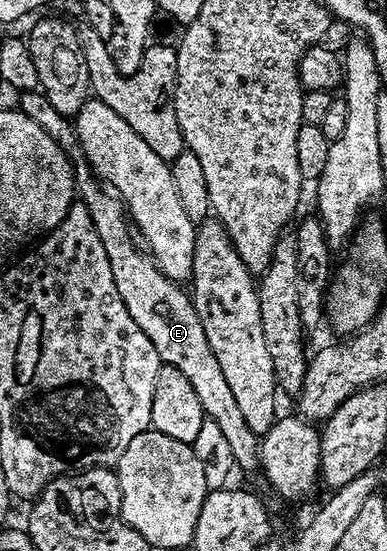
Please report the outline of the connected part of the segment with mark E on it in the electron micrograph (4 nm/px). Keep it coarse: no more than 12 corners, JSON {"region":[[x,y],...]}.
{"region":[[40,89],[19,107],[69,157],[115,288],[162,363],[223,431],[236,469],[259,435],[207,344],[186,287],[139,241],[124,200]]}

